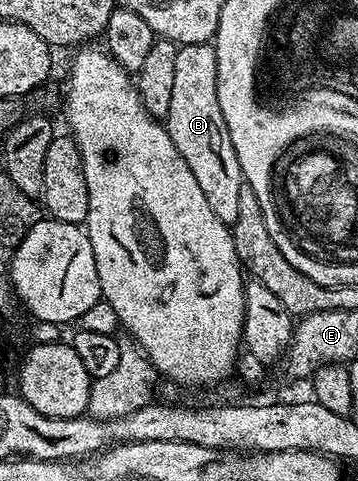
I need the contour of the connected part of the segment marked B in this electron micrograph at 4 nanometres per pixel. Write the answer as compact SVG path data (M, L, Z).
M211 42L179 46L177 68L173 71L173 92L169 96L169 104L165 111L165 125L173 144L177 144L177 152L181 152L193 176L197 176L197 184L201 184L201 192L205 192L209 208L217 212L217 220L234 224L237 220L243 173L239 167L237 152L233 152L233 144L225 128L225 116L221 116L221 104L217 100L217 52Z

